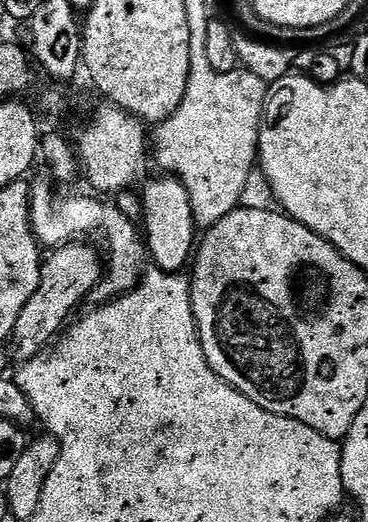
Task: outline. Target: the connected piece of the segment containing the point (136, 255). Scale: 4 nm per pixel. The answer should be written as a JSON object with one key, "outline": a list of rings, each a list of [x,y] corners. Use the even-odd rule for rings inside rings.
{"outline":[[[51,181],[48,182],[31,183],[32,231],[36,234],[37,242],[44,248],[55,248],[77,240],[91,239],[91,234],[101,238],[105,246],[103,249],[106,251],[106,269],[100,283],[92,290],[91,301],[103,304],[119,298],[121,294],[131,292],[146,269],[146,242],[137,223],[126,217],[111,201],[101,200],[99,197],[63,198],[62,195],[56,194],[57,187]]]}

